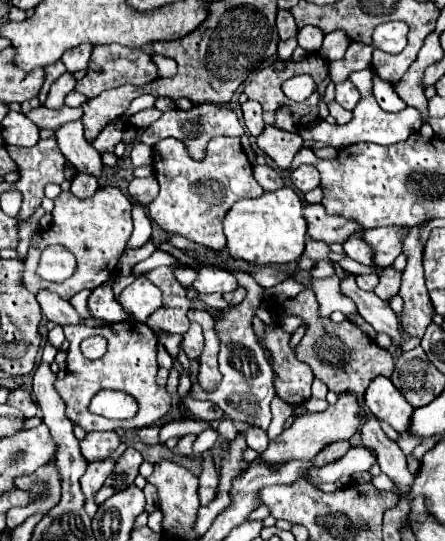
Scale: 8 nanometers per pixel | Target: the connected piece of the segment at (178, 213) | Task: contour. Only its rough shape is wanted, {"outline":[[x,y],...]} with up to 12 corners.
{"outline":[[238,137],[202,161],[178,139],[154,145],[166,233],[226,249],[222,219],[264,193]]}

